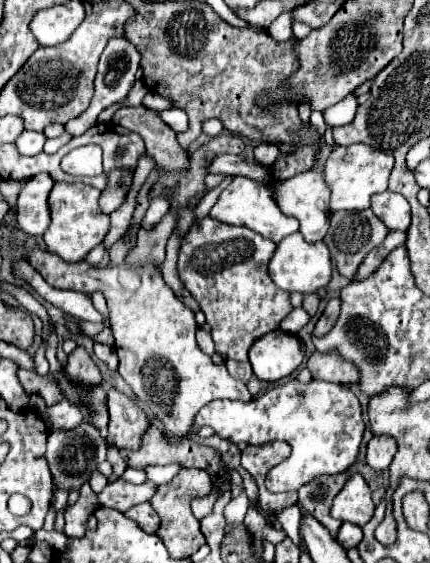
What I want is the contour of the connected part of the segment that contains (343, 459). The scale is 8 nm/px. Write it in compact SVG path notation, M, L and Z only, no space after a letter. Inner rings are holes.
M289 380L287 384L267 390L263 396L257 396L247 404L239 400L213 400L195 416L195 428L201 426L211 426L217 436L231 438L233 442L255 446L275 440L289 442L293 448L291 456L267 474L265 486L271 492L297 490L315 478L335 476L349 470L357 460L365 434L357 396L349 390L349 386L325 380L311 380L307 384Z

